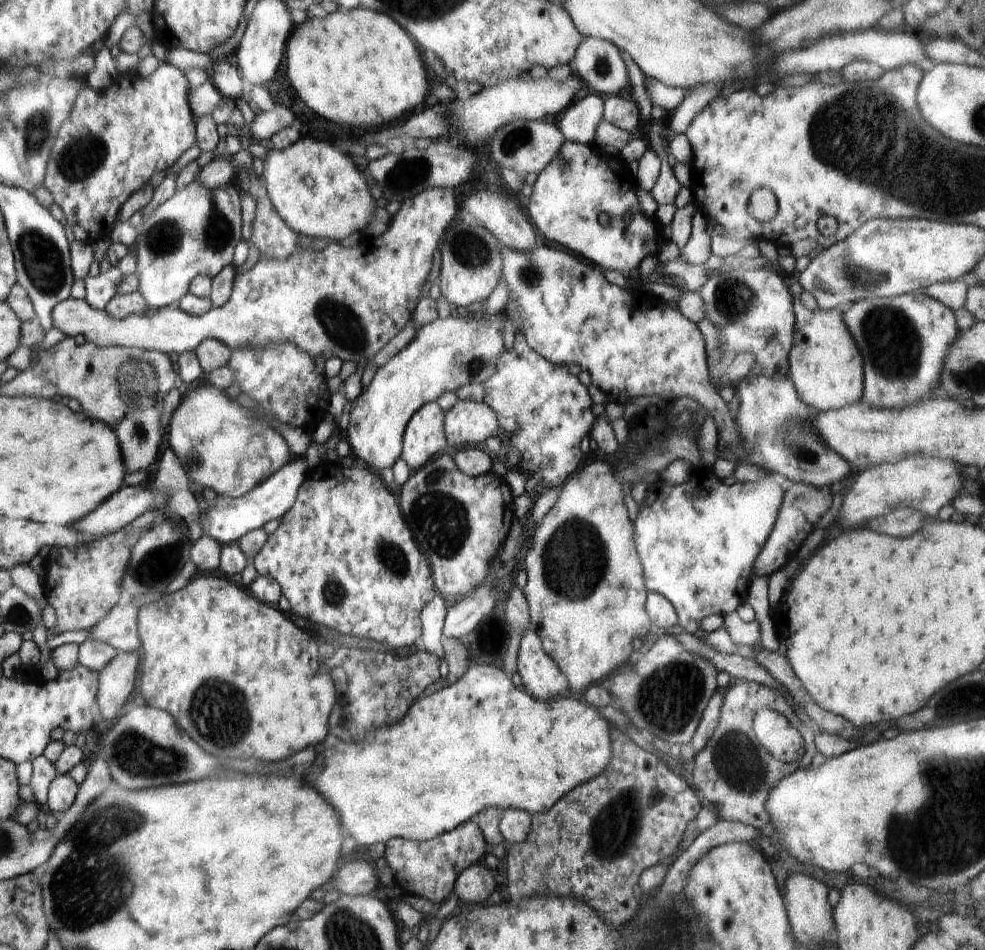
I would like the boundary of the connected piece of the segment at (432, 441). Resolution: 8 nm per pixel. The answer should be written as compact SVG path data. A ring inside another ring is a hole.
M427 402L410 418L404 430L401 458L412 472L420 470L447 446L444 413L437 402Z

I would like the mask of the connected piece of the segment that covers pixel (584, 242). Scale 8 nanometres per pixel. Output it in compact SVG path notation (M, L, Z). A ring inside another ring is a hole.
M568 142L560 148L572 162L550 162L540 174L528 197L526 216L537 233L550 242L576 252L604 272L616 270L629 276L647 256L658 254L668 238L655 217L642 212L635 193L630 166L603 148ZM631 214L631 220L625 217Z

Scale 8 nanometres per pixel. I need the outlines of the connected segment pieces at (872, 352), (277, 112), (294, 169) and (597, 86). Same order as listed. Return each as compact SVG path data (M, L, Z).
M913 292L908 294L901 294L900 296L893 297L876 297L868 298L866 300L861 300L848 306L848 310L844 309L844 322L860 350L863 362L863 394L861 401L870 406L870 408L882 408L882 410L906 410L922 400L930 400L931 398L940 395L940 386L938 382L942 382L942 364L946 362L946 354L950 354L950 346L954 346L960 330L958 329L958 324L956 324L956 316L954 316L953 309L944 306L941 302L926 296L923 292Z
M276 105L274 110L262 111L261 114L255 115L249 135L259 141L270 140L275 132L290 127L293 120L292 110L288 110L286 106Z
M304 136L285 149L268 149L259 171L270 202L286 226L299 235L339 242L366 228L381 203L348 155Z
M584 37L576 50L574 68L591 92L602 96L616 96L631 83L618 48L601 38Z

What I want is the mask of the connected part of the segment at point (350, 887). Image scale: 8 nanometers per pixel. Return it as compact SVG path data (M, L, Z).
M366 858L355 859L348 864L340 863L332 880L335 889L340 890L342 895L369 896L380 885L376 871Z

